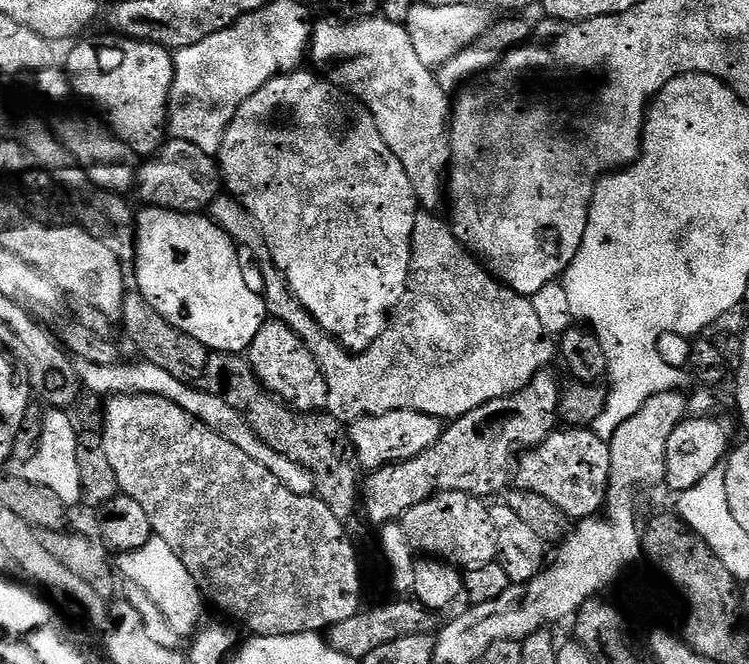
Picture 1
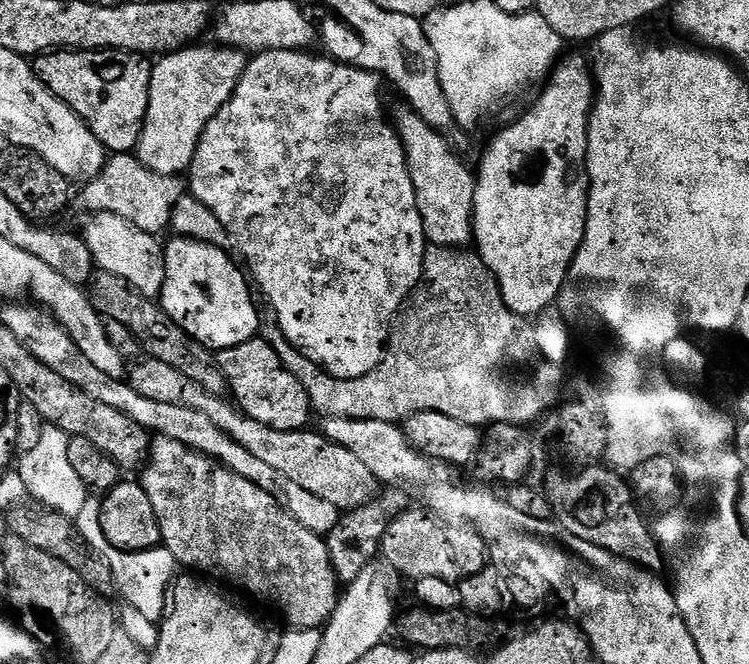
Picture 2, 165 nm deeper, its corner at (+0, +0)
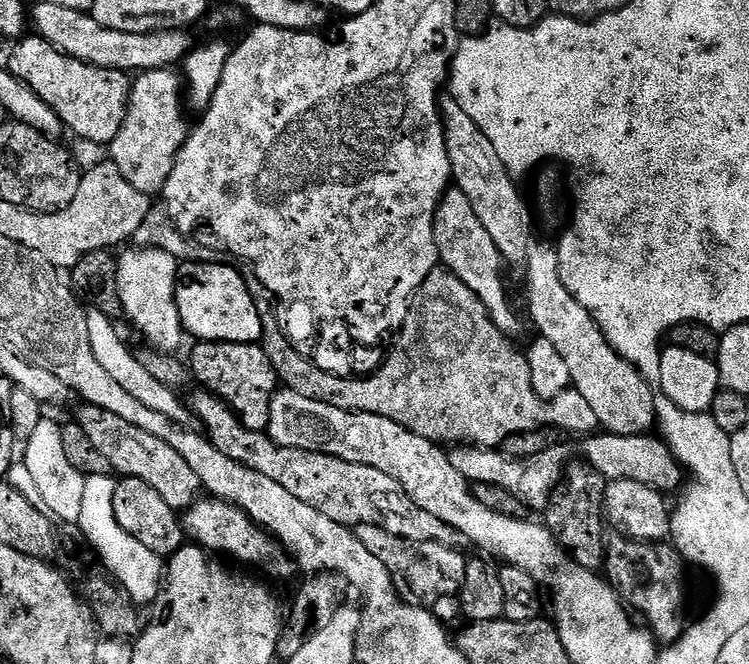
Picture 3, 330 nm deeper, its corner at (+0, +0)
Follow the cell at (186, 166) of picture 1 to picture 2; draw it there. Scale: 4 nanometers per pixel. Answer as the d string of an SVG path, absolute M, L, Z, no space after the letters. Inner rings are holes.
M116 154L105 163L104 170L83 185L80 204L88 214L110 212L126 218L138 230L160 234L172 223L178 198L186 195L186 184L180 176L167 176L150 170L132 154Z

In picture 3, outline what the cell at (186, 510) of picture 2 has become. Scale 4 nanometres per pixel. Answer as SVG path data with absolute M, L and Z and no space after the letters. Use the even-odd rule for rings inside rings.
M201 498L183 513L182 523L185 537L191 543L213 554L225 552L226 555L233 556L234 559L241 560L244 564L253 564L254 567L261 568L262 571L269 572L272 576L288 576L292 572L294 560L293 557L288 555L284 545L256 525L242 509L235 508L233 504L215 498Z

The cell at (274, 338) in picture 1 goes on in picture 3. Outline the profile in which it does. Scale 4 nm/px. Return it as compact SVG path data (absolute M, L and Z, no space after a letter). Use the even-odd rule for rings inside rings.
M201 340L193 345L190 372L195 383L215 396L221 396L231 405L247 429L265 431L268 426L269 406L278 391L278 377L263 347L259 343L235 344L217 340Z

